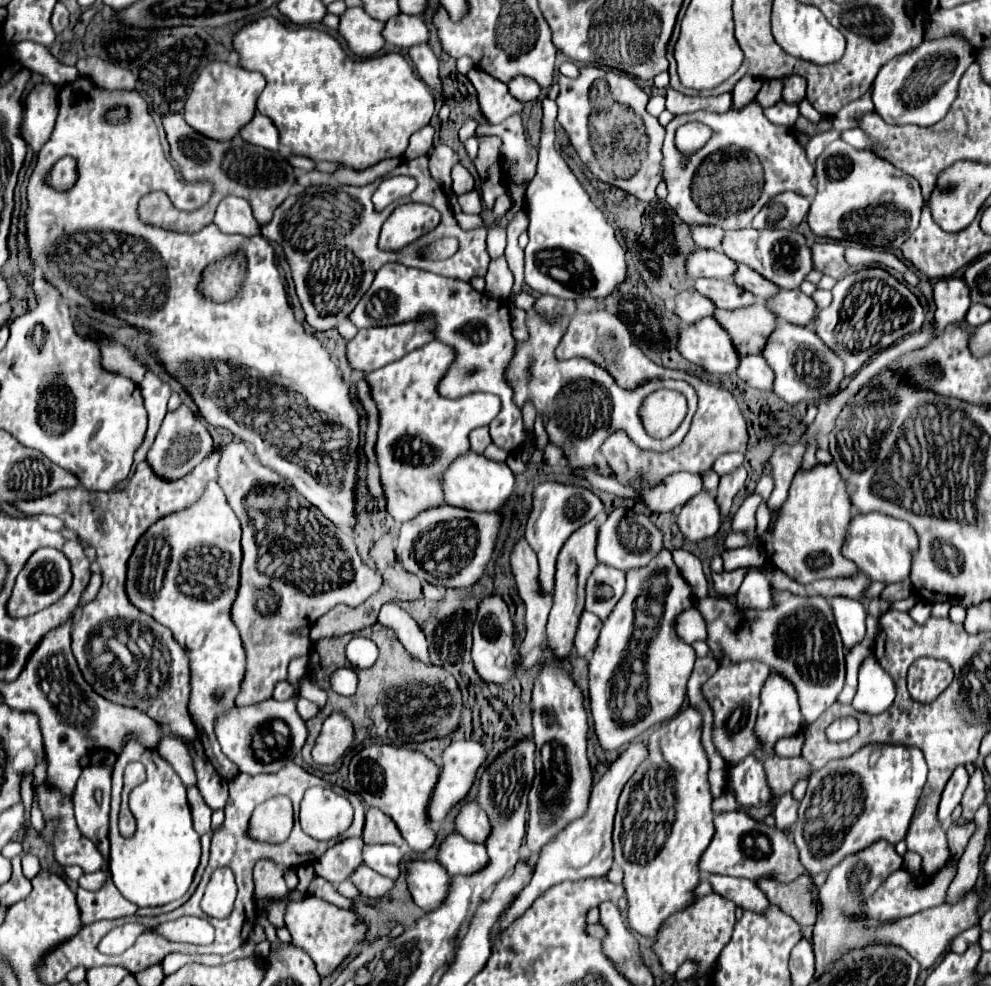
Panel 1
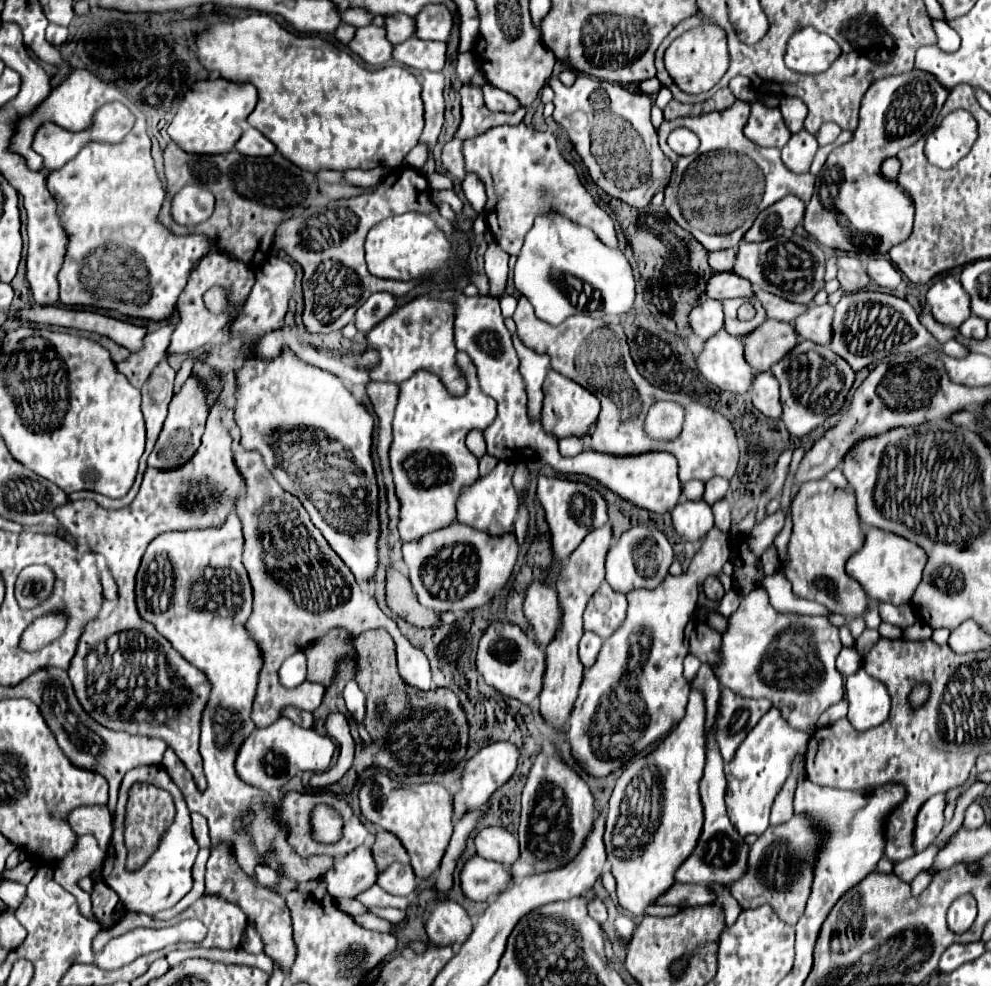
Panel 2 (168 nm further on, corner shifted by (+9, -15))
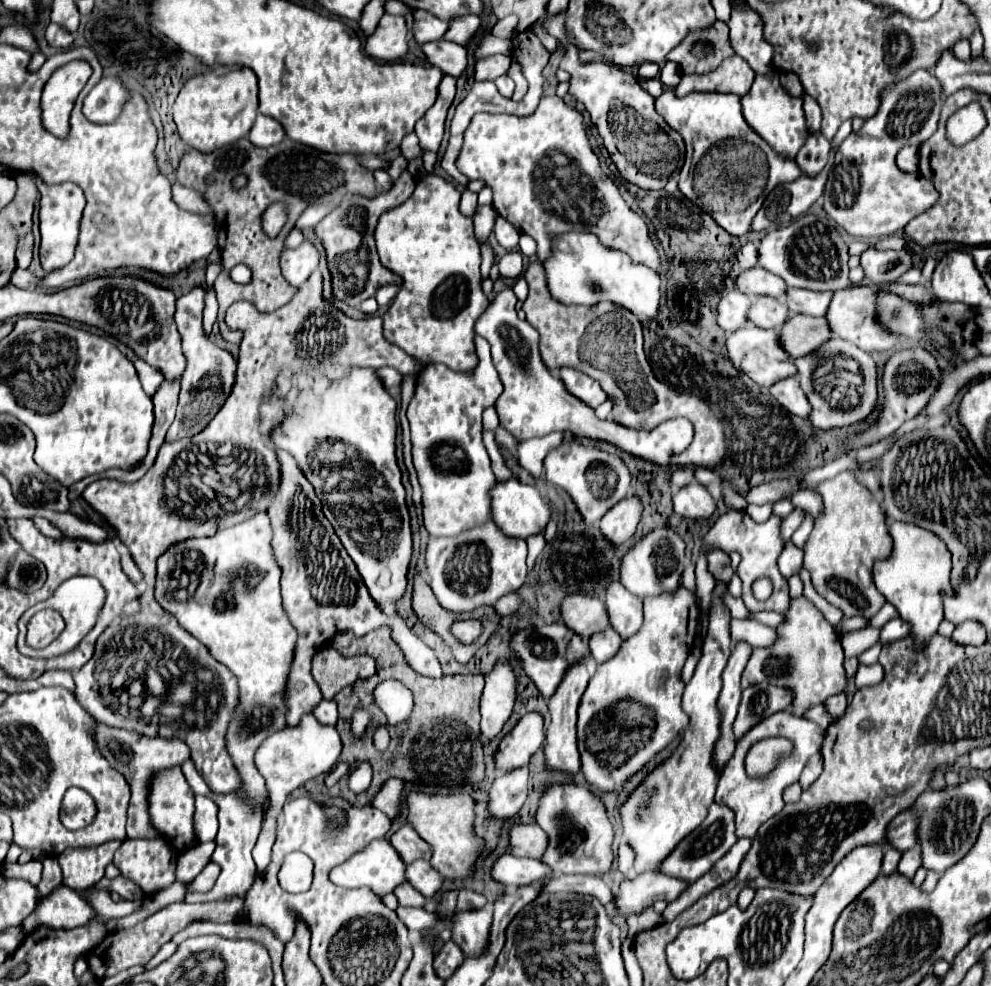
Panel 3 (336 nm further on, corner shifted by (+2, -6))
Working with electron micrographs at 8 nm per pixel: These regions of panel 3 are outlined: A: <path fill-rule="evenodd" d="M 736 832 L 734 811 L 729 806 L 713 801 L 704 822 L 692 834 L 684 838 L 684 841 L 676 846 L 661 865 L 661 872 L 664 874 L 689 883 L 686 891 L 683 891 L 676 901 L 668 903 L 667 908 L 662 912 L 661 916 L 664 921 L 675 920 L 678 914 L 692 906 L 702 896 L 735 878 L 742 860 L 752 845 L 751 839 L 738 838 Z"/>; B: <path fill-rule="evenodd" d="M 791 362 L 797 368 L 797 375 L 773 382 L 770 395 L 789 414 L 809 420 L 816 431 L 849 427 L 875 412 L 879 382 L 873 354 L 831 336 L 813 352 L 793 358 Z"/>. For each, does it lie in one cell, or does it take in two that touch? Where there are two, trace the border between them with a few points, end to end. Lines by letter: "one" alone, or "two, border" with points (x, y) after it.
A: two, border (739, 838), (707, 871), (689, 883)
B: two, border (797, 376), (800, 388), (810, 407), (807, 418)

